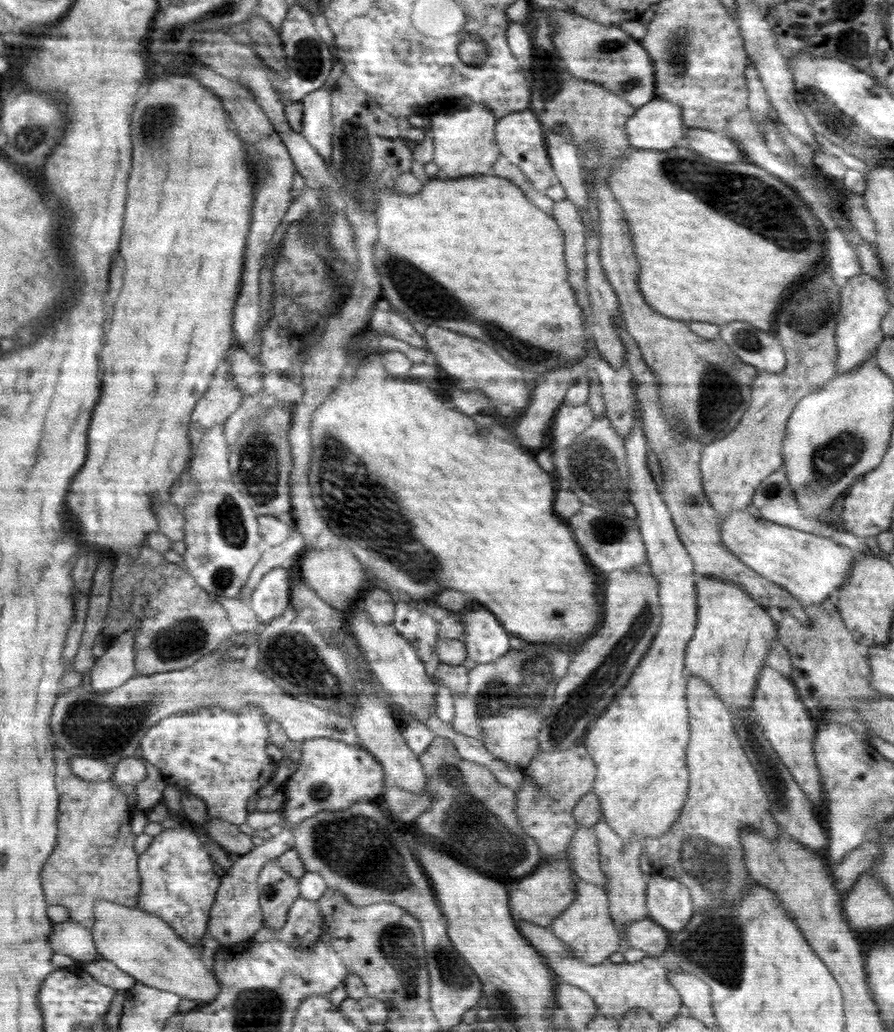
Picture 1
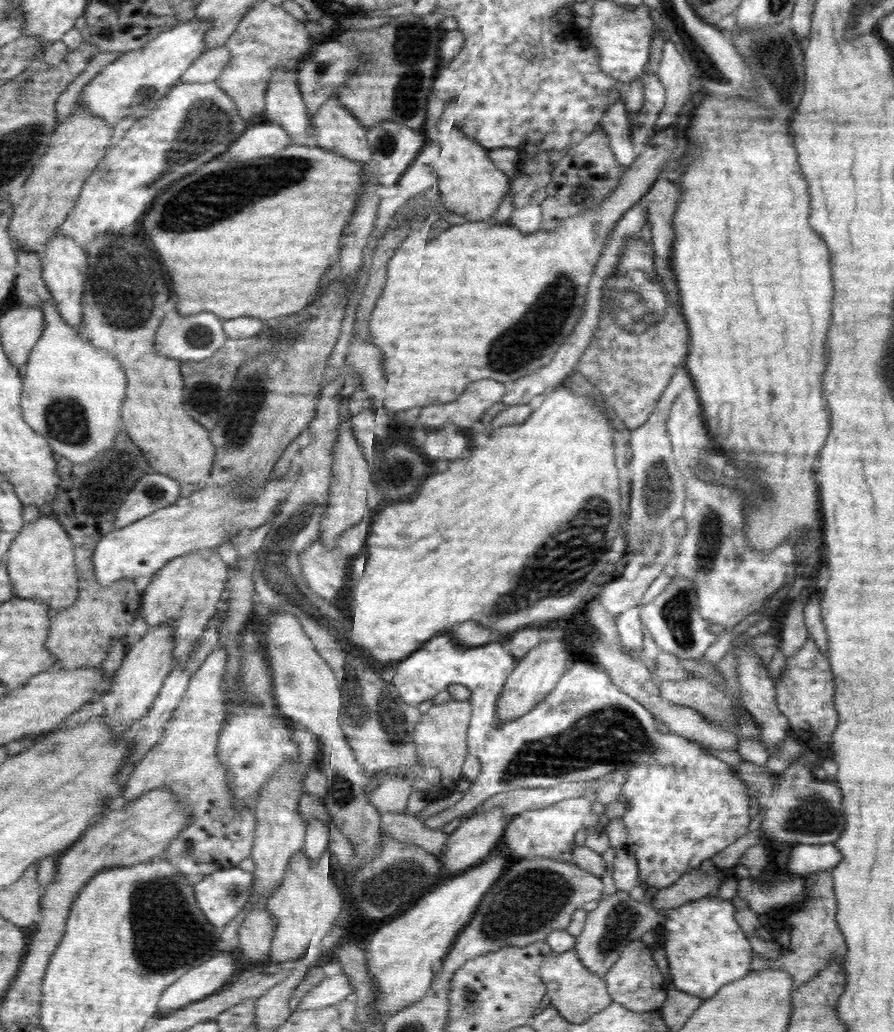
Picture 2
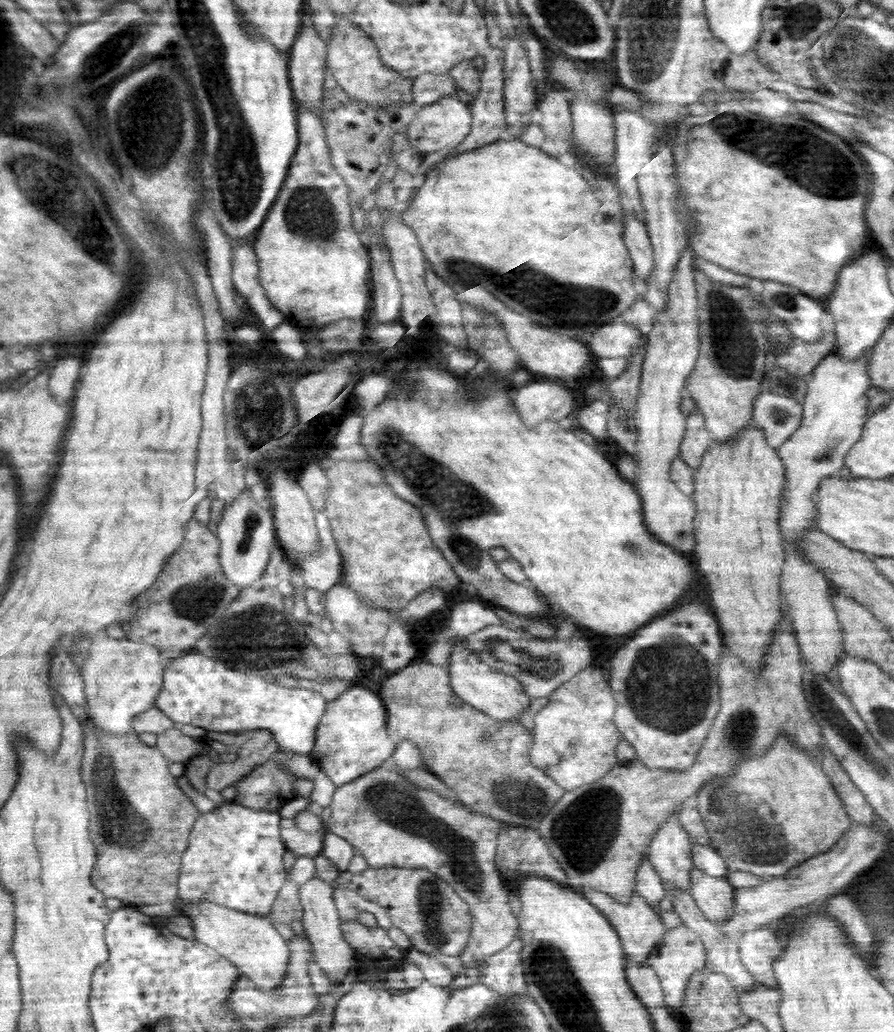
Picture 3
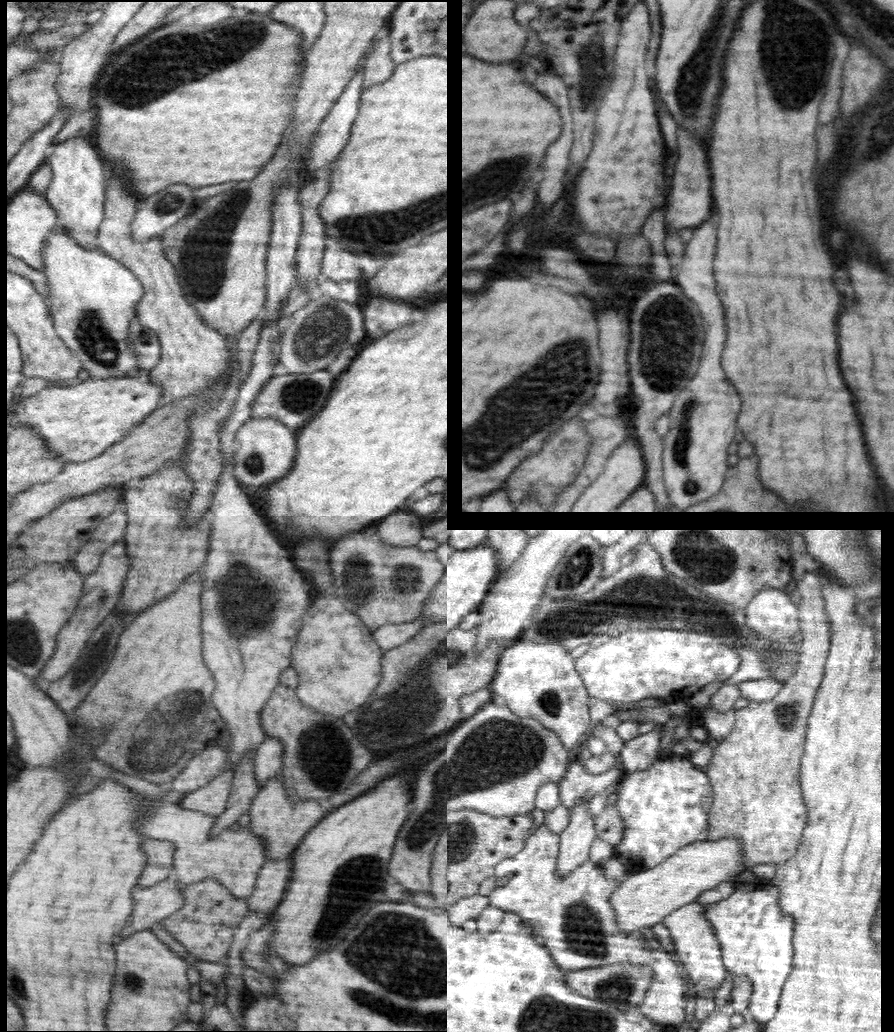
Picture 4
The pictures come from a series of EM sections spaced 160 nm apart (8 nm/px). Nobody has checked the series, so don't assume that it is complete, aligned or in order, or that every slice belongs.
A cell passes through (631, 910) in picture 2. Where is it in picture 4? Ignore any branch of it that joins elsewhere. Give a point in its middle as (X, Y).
(574, 843)

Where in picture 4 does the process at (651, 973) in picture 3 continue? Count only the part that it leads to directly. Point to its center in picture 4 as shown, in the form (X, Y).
(271, 880)

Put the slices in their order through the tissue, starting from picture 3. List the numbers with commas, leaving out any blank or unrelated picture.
3, 4, 1, 2

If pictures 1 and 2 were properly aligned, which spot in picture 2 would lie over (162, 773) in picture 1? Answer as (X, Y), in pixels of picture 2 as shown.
(722, 851)

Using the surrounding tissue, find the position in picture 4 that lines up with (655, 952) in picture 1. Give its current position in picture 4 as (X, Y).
(218, 807)

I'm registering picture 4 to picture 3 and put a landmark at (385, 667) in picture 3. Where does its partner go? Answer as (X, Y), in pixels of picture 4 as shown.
(513, 618)

